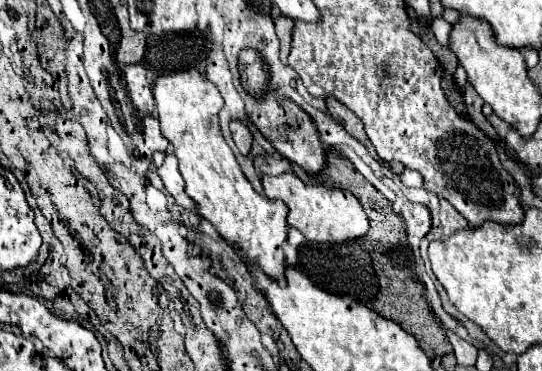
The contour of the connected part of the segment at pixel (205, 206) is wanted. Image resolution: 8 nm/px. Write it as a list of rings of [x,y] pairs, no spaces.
[[[188,69],[158,75],[152,93],[162,135],[174,145],[174,155],[178,157],[180,173],[186,181],[186,193],[198,203],[198,213],[210,221],[228,243],[238,245],[244,257],[258,261],[266,275],[274,277],[280,285],[286,285],[282,275],[286,269],[282,241],[288,233],[288,209],[282,201],[272,201],[258,195],[242,173],[220,131],[218,113],[224,99],[216,91],[216,85],[212,85],[198,69]]]

